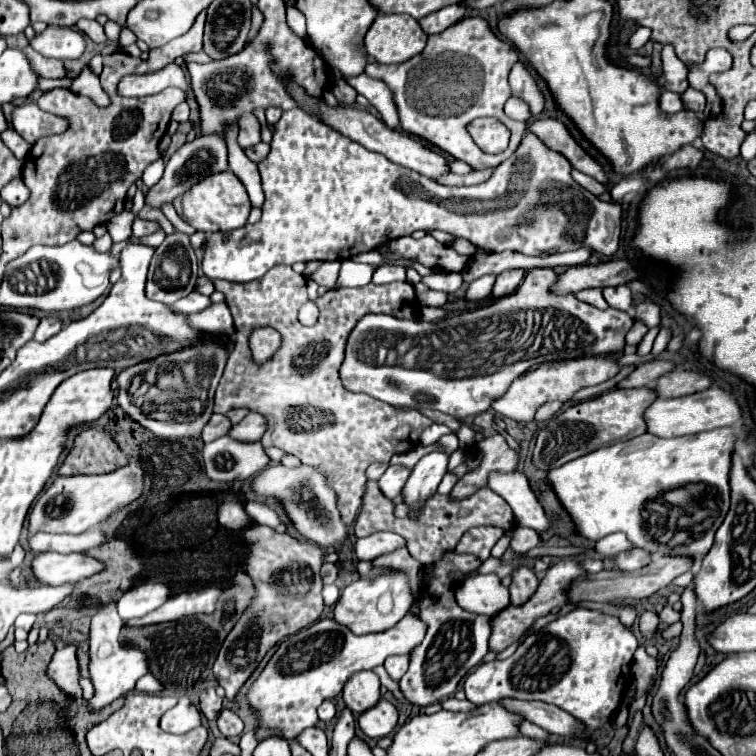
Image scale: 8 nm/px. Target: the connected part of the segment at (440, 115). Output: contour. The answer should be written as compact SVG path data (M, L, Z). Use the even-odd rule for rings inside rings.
M463 18L457 26L451 26L439 34L429 36L425 50L407 62L385 66L367 64L365 74L385 80L393 88L395 104L401 116L401 128L413 136L419 136L457 160L471 164L475 170L499 166L519 146L527 124L515 122L505 116L503 106L511 98L507 82L511 66L519 60L519 50L505 38L495 36L491 22L483 18ZM467 116L493 116L511 130L509 148L503 154L483 154L483 150L467 134Z

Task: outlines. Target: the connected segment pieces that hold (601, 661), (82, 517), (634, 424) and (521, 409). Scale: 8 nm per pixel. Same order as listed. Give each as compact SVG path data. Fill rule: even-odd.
M575 608L555 618L537 634L531 634L517 652L507 658L507 664L499 660L479 664L475 672L464 679L464 692L467 700L475 705L503 698L555 704L571 716L577 716L583 724L589 724L591 734L607 724L621 704L627 680L631 680L631 660L637 646L633 632L617 618Z
M127 464L107 474L57 476L55 482L35 500L29 514L29 528L53 534L81 534L105 522L117 510L129 506L145 492L145 472L141 464Z
M615 388L607 394L567 408L557 418L549 420L545 428L539 430L537 444L533 450L533 464L541 470L553 470L597 448L609 446L619 440L631 440L647 432L643 414L655 400L657 392L653 392L653 388Z
M603 354L603 356L587 356L587 358L573 358L573 360L555 360L555 362L543 362L541 366L527 370L525 374L521 374L511 386L509 390L497 398L497 402L493 400L491 408L511 420L525 420L531 422L535 412L539 410L539 406L559 400L559 402L567 402L577 390L585 388L585 386L597 386L601 382L611 380L617 372L619 372L619 364L615 362L613 356Z

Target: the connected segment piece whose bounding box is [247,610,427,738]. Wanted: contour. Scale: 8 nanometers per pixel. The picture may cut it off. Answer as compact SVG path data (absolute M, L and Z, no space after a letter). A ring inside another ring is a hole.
M411 610L393 628L377 634L353 634L333 618L323 618L313 626L283 640L261 672L261 678L249 688L249 702L261 716L261 726L279 728L285 738L295 738L305 728L317 724L317 708L323 700L341 694L345 682L361 670L373 670L391 654L409 654L421 644L427 624ZM285 668L309 668L297 674L285 674Z

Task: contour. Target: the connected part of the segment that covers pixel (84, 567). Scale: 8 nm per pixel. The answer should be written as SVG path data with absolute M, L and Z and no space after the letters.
M43 552L33 560L33 574L43 584L65 584L79 582L97 572L103 572L105 564L87 554L59 554Z

